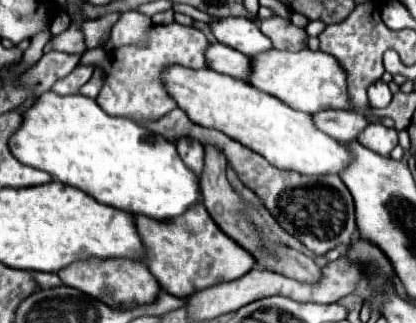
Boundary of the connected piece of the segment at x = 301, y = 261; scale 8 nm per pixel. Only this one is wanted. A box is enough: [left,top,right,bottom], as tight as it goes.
[200,148,320,282]

